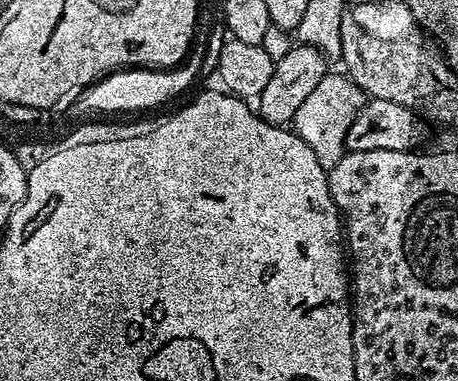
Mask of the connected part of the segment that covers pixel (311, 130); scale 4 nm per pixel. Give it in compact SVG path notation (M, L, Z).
M327 73L314 91L299 105L299 110L293 118L292 128L301 140L311 146L316 159L327 171L333 170L343 155L346 154L345 139L359 111L365 106L367 96L346 74Z

